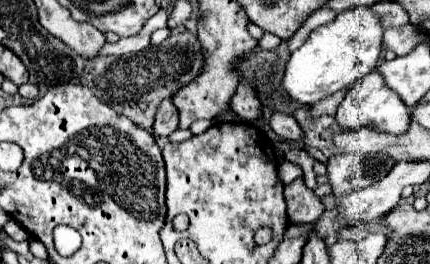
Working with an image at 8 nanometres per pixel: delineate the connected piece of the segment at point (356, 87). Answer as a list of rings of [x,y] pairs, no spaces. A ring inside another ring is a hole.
[[[369,72],[369,76],[357,80],[349,88],[349,92],[345,94],[343,102],[335,112],[335,120],[341,130],[355,130],[369,126],[373,130],[389,132],[395,136],[401,136],[409,130],[409,112],[405,104],[401,104],[401,98],[391,88],[385,88],[385,82],[381,80],[381,76],[377,76],[377,72]]]

